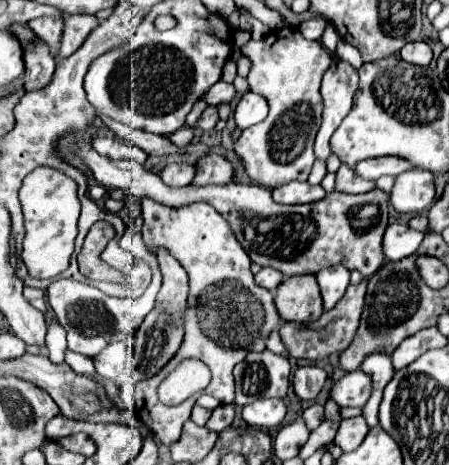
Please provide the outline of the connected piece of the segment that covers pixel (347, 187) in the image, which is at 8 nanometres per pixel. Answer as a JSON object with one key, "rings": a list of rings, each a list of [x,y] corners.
{"rings":[[[341,165],[337,171],[337,179],[335,179],[335,191],[339,193],[367,193],[375,189],[375,183],[369,183],[367,179],[357,179],[357,175],[353,175],[353,167],[349,165]]]}

